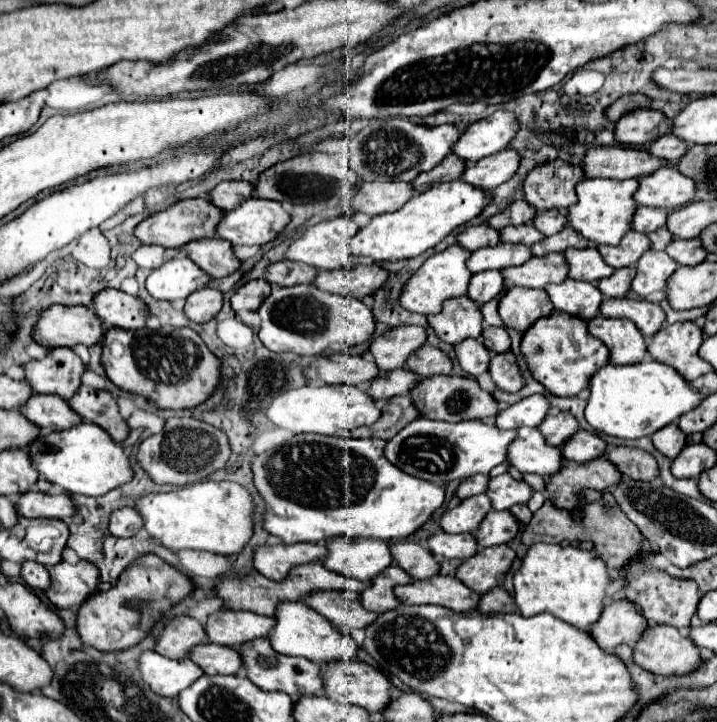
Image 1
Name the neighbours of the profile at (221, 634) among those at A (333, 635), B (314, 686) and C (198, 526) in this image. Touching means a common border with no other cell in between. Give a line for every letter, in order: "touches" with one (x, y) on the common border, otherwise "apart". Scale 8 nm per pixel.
A: touches (273, 627)
B: touches (251, 640)
C: apart

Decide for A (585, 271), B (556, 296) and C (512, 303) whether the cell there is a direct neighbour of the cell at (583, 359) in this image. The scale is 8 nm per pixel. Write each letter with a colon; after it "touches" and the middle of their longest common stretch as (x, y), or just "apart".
A: apart
B: touches (572, 315)
C: touches (538, 319)

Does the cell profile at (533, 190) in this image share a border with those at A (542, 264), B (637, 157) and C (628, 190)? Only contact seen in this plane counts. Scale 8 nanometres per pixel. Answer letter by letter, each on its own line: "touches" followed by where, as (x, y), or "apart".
A: apart
B: touches (584, 171)
C: touches (576, 193)

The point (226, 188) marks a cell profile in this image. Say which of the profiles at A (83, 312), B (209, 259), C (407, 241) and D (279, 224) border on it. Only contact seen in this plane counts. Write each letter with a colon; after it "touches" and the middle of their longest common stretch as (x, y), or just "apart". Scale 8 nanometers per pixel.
A: apart
B: apart
C: apart
D: touches (241, 203)

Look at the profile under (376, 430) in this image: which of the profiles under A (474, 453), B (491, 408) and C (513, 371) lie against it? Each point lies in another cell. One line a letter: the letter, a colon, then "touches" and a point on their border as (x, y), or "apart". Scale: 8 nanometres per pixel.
A: touches (402, 428)
B: touches (414, 404)
C: apart

